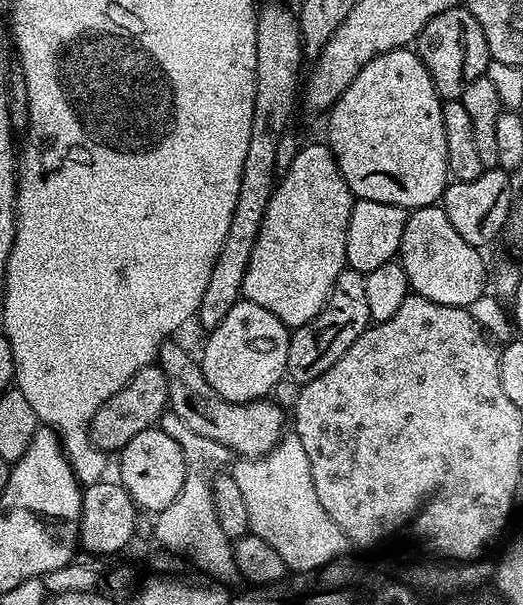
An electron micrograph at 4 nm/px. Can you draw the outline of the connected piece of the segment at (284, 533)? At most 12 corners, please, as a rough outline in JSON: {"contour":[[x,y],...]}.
{"contour":[[295,434],[241,458],[252,535],[313,574],[347,541]]}

